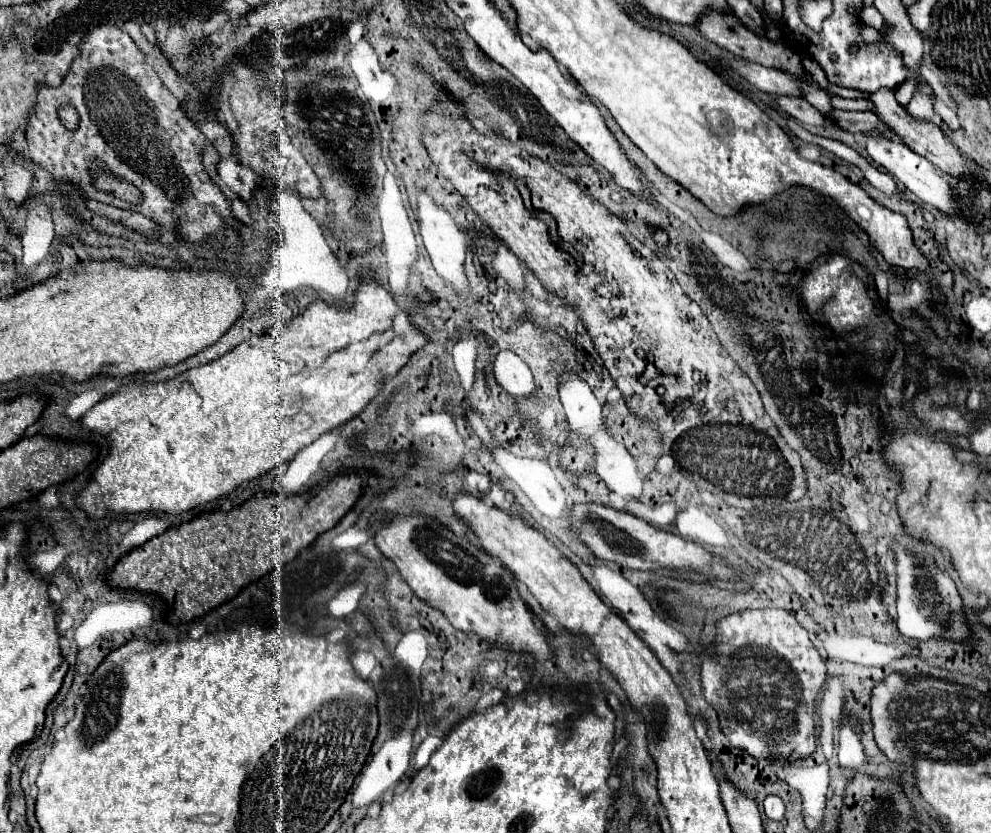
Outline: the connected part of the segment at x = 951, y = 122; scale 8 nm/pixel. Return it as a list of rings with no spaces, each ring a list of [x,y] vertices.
[[[933,99],[933,109],[935,109],[935,113],[943,119],[943,123],[945,123],[951,131],[957,131],[957,129],[959,129],[959,117],[955,117],[955,111],[949,109],[943,101]]]

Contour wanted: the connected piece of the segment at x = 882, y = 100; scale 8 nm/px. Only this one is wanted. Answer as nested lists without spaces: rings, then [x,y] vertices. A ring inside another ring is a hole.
[[[879,89],[879,91],[875,91],[875,93],[869,93],[867,99],[873,103],[873,113],[875,113],[877,117],[883,117],[883,121],[887,121],[887,125],[891,125],[891,129],[895,129],[895,135],[897,135],[911,151],[923,155],[925,159],[929,159],[933,165],[937,165],[943,173],[947,173],[947,175],[951,175],[951,177],[959,177],[959,175],[969,173],[971,165],[963,159],[963,155],[959,153],[959,149],[957,149],[955,145],[951,145],[949,141],[945,141],[943,131],[941,131],[937,125],[933,125],[933,123],[911,119],[911,117],[901,109],[901,105],[895,101],[891,89]]]

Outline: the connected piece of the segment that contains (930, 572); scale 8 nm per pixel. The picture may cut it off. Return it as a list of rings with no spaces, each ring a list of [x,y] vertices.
[[[893,545],[893,549],[897,555],[897,627],[901,635],[921,641],[929,637],[945,637],[951,641],[969,639],[967,623],[963,625],[961,597],[955,581],[937,567],[931,555],[915,561],[903,547]]]

